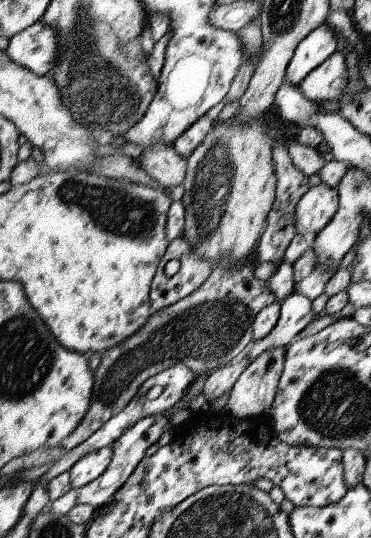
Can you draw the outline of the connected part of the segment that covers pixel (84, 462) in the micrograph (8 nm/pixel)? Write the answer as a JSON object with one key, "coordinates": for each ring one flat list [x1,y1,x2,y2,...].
{"coordinates":[[104,446,80,457,68,471,71,487,80,489,98,479,112,461,114,455,112,448,112,446]]}

